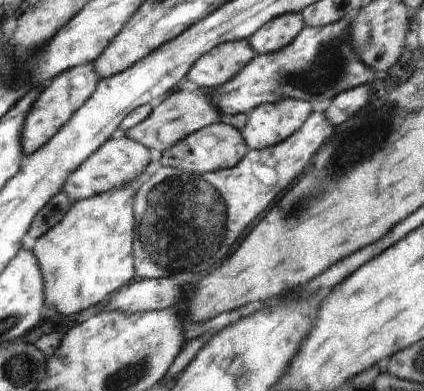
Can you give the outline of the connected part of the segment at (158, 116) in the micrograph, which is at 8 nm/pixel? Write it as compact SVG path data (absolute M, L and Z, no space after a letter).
M196 89L193 91L172 92L169 97L162 101L150 116L146 117L138 125L125 132L125 136L140 144L143 144L156 156L178 144L185 136L190 136L205 126L221 123L224 118L223 111L219 110L213 101L212 89Z

